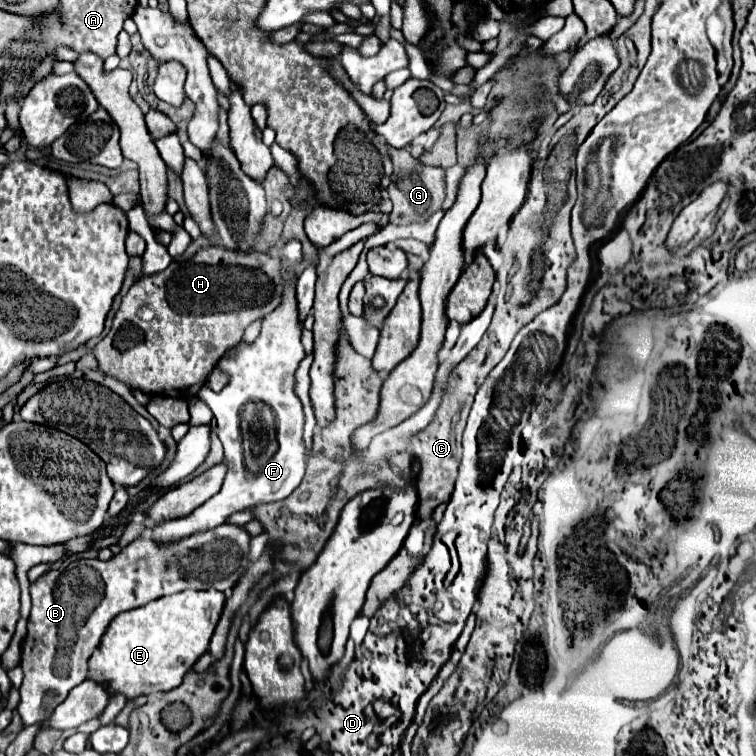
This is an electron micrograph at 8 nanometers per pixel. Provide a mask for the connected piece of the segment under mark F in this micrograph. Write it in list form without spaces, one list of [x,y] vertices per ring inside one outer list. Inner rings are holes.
[[[288,274],[284,278],[284,298],[282,304],[270,312],[262,320],[262,332],[250,348],[242,348],[238,356],[230,360],[220,360],[218,366],[228,372],[230,382],[222,392],[215,393],[206,385],[198,394],[198,398],[214,412],[216,418],[216,434],[224,444],[224,454],[228,462],[228,474],[218,494],[198,506],[194,512],[166,520],[152,530],[152,540],[156,544],[172,544],[182,538],[188,538],[198,532],[212,530],[224,524],[232,514],[256,508],[258,504],[278,502],[284,500],[294,492],[294,488],[304,478],[304,442],[302,442],[302,428],[304,428],[304,412],[298,396],[294,394],[294,372],[304,358],[304,348],[300,344],[302,326],[298,324],[298,308],[294,300],[294,282],[290,282]],[[248,402],[262,402],[272,412],[272,434],[268,428],[264,434],[256,434],[254,426],[242,416],[244,406]]]

